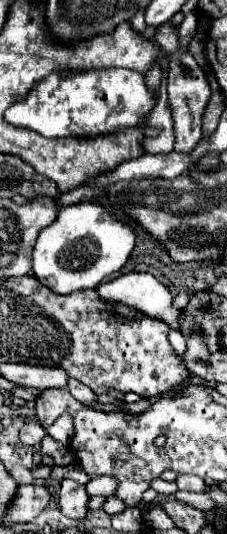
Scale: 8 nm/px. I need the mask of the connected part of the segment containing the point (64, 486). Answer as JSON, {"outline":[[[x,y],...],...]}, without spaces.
{"outline":[[[63,480],[61,482],[61,492],[59,492],[59,508],[65,516],[69,518],[83,518],[87,512],[87,492],[85,486],[75,482],[75,480]]]}

